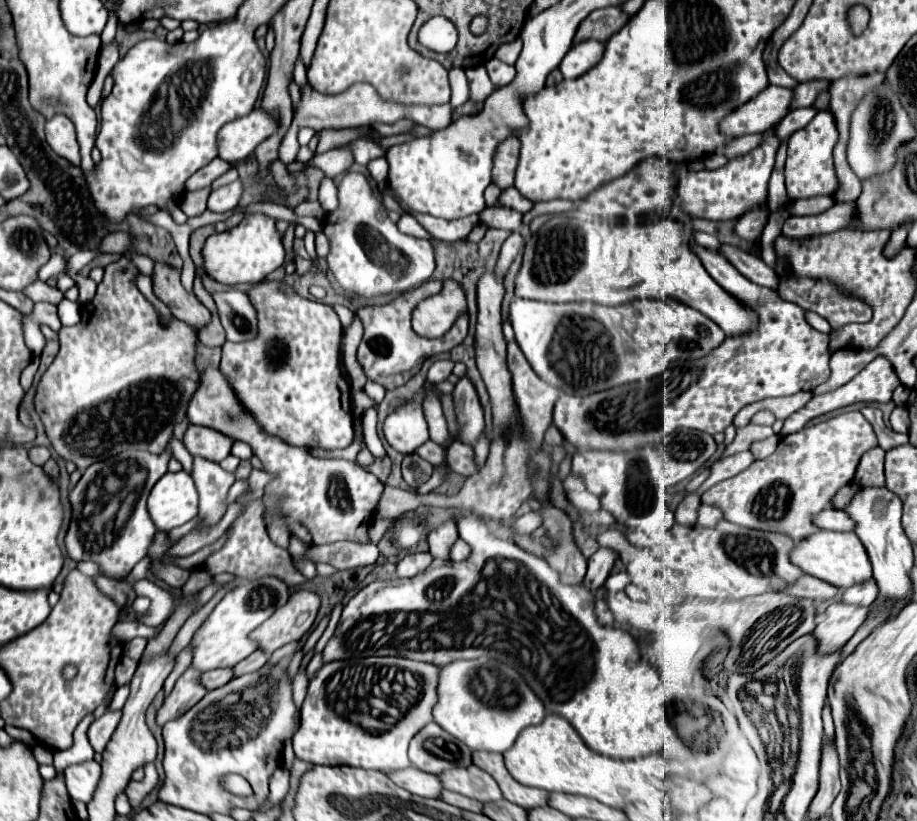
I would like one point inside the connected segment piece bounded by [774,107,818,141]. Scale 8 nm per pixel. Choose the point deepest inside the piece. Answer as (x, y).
(797, 119)

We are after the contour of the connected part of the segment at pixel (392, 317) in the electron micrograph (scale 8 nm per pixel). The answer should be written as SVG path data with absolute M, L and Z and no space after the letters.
M428 281L422 283L420 287L398 295L396 299L392 299L386 305L370 305L370 307L360 307L356 311L356 315L362 319L364 323L364 337L362 343L358 347L358 361L364 367L364 373L370 381L378 381L386 391L396 389L400 385L404 385L408 379L412 379L418 369L422 367L424 359L438 355L438 353L446 353L452 347L460 345L468 333L468 315L462 315L454 327L440 339L426 339L414 333L414 329L410 327L410 313L414 311L414 307L430 297L440 293L442 283L440 281Z

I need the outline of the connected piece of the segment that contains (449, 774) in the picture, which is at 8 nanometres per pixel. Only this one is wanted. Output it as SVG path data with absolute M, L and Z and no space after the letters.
M470 765L466 769L448 769L446 773L438 773L436 777L440 777L444 789L456 791L480 803L502 799L502 791L498 789L496 781L476 765Z

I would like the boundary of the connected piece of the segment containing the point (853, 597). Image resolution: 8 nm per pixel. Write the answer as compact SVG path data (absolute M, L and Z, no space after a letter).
M870 579L870 581L864 581L862 585L852 585L850 589L846 589L842 595L842 601L870 607L876 601L876 597L878 597L878 585L874 579Z

